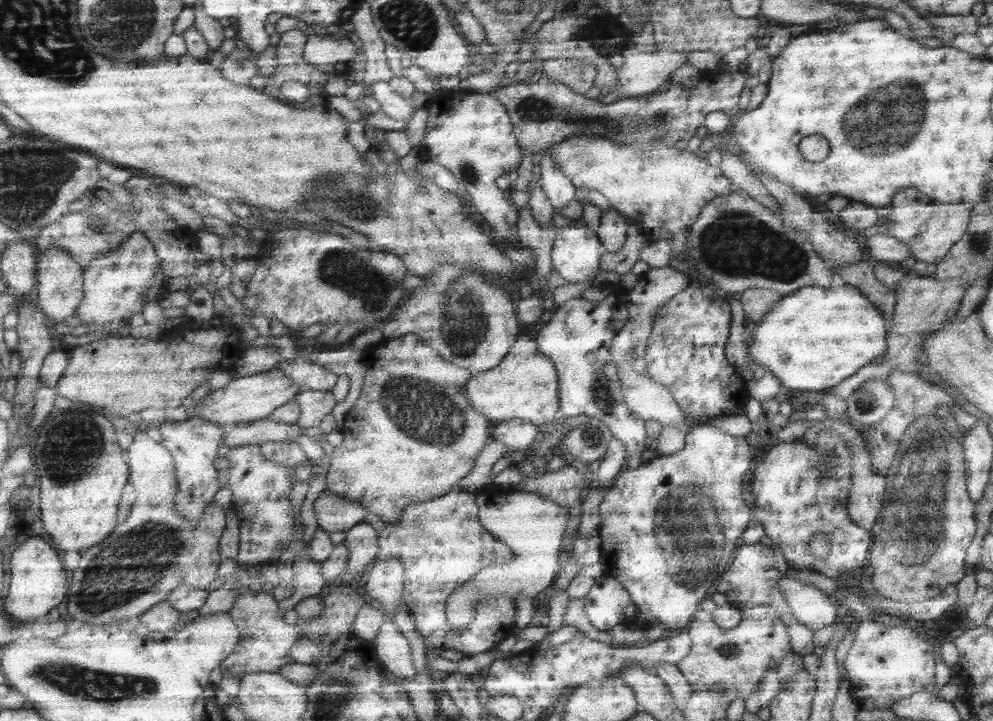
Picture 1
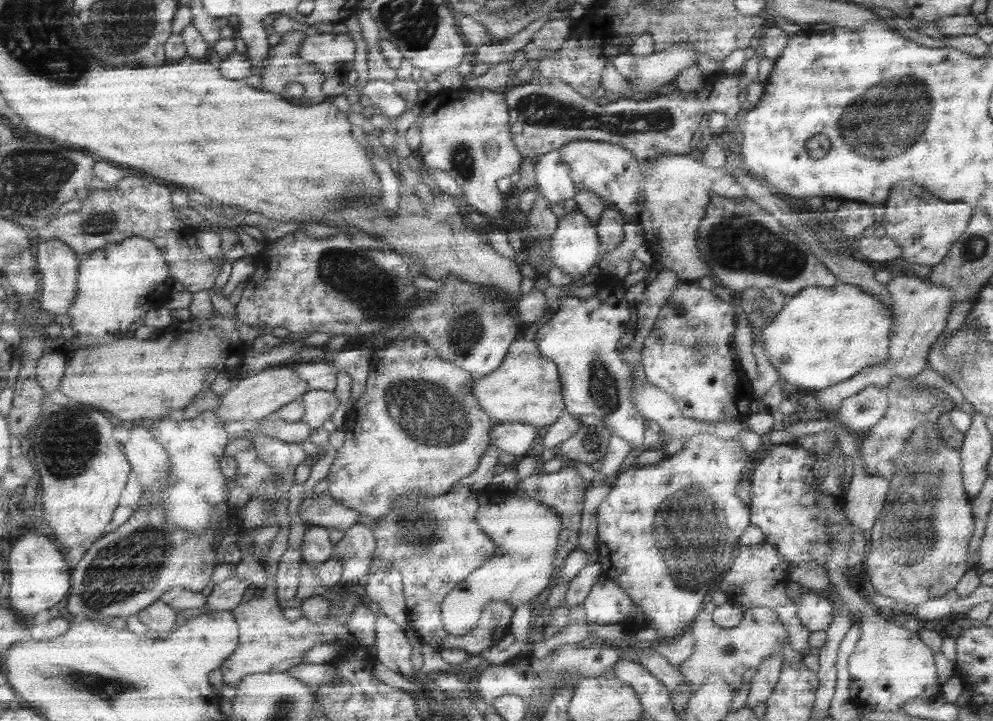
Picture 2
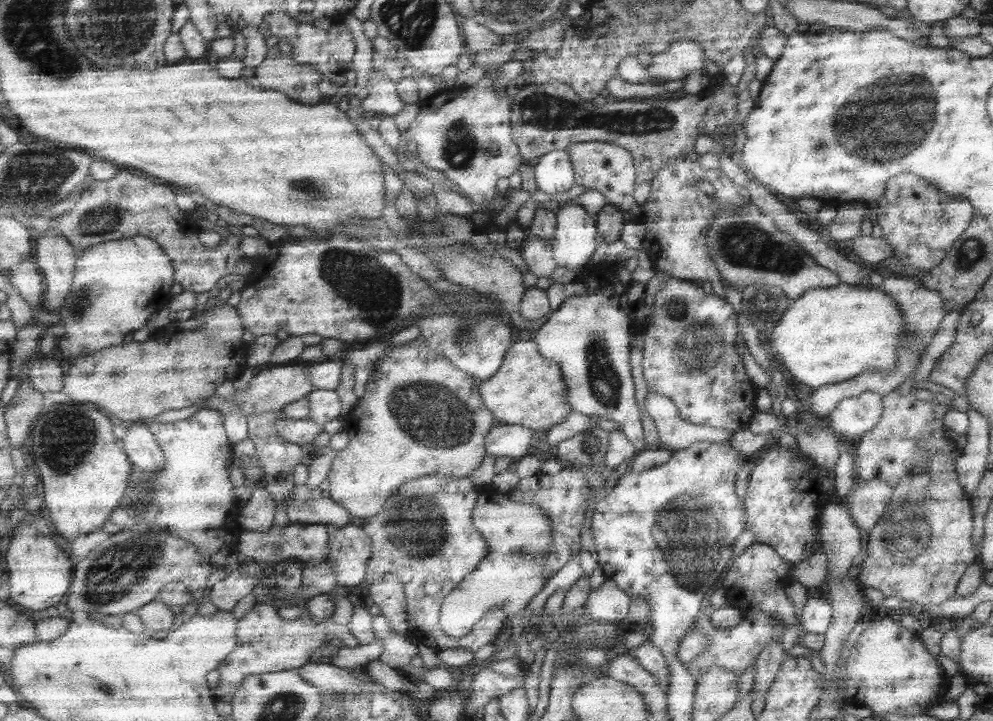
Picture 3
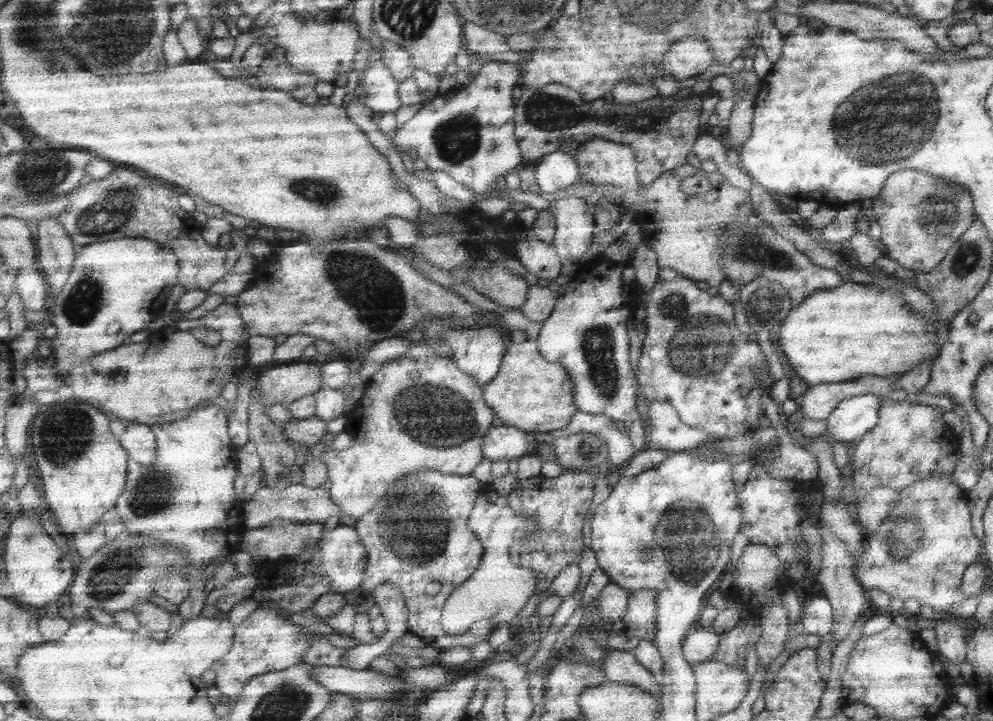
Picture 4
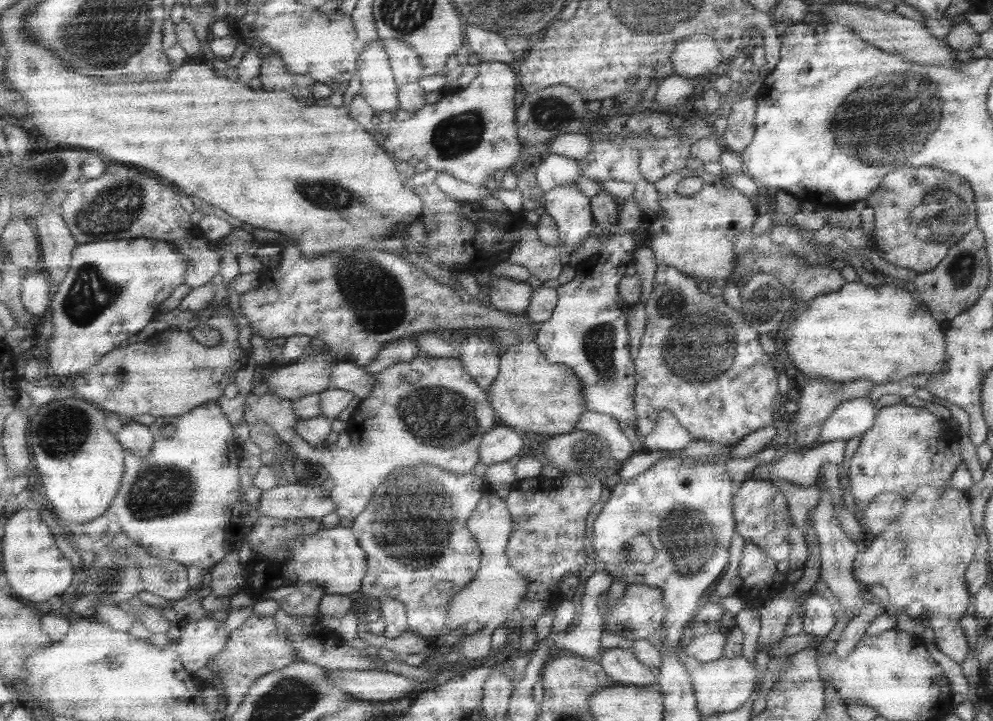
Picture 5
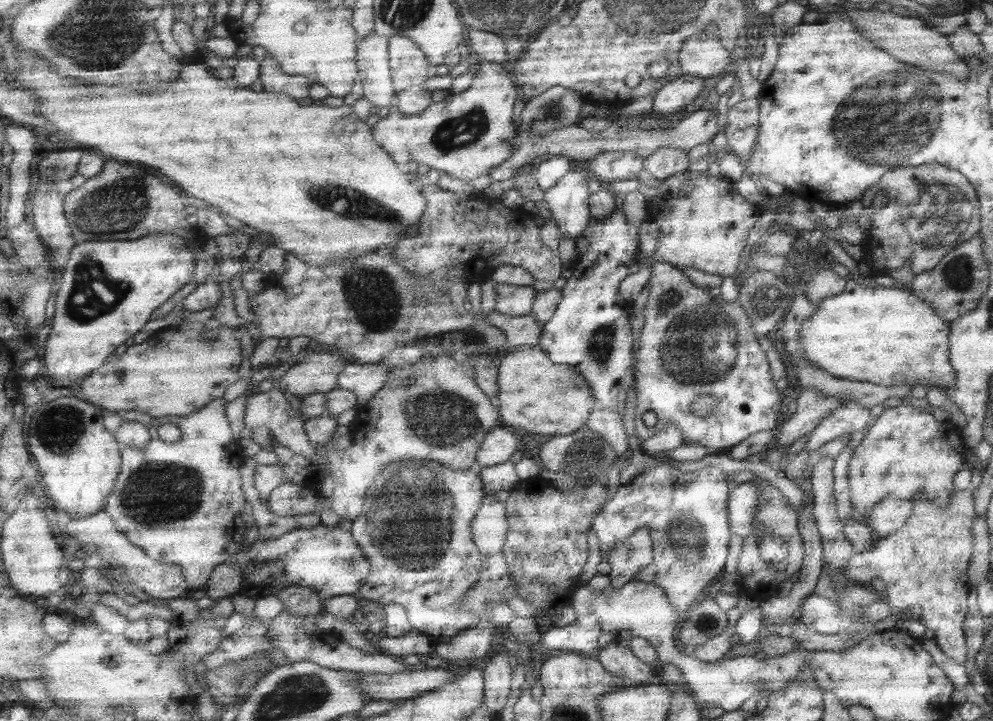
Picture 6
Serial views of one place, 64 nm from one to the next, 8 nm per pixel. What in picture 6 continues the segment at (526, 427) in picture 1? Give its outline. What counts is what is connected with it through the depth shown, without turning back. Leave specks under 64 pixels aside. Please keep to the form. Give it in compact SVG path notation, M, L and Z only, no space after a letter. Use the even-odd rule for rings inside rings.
M501 426L490 430L480 443L475 462L469 469L478 472L487 466L507 461L511 453L517 451L518 444L519 440L512 429Z

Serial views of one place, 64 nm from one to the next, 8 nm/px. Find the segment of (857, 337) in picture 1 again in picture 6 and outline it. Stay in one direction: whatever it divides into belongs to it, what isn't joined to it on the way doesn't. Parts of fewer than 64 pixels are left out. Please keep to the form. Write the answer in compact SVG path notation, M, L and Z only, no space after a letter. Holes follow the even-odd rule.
M846 278L845 288L816 304L817 309L802 322L799 342L802 357L835 378L879 386L913 384L926 388L950 386L954 372L948 359L949 323L909 291L894 287L864 286Z

